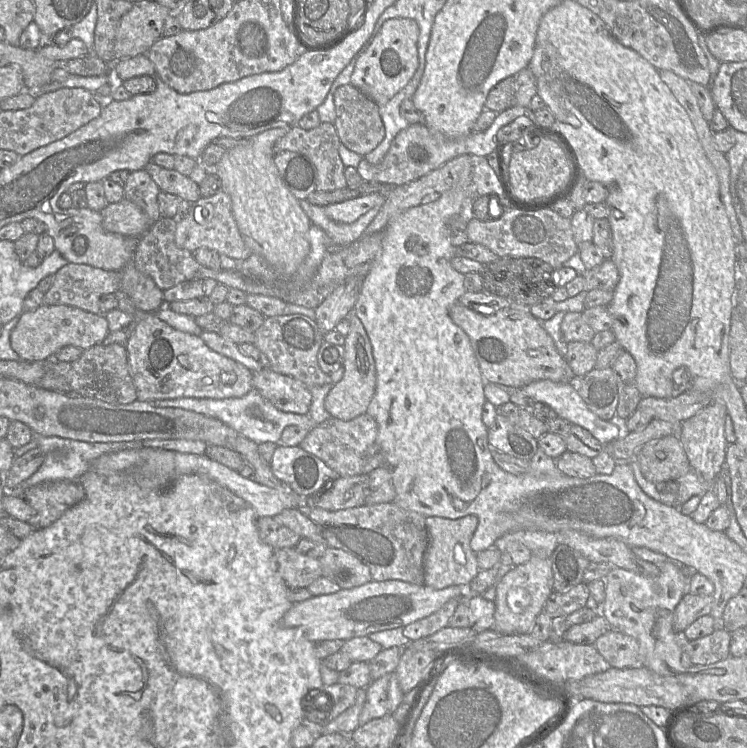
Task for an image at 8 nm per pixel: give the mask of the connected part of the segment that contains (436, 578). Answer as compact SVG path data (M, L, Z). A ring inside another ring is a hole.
M474 515L455 520L437 516L425 517L428 546L424 554L423 566L424 582L427 586L434 589L443 589L453 585L465 588L476 577L480 568L477 563L477 553L471 549L470 541L477 523L478 519Z

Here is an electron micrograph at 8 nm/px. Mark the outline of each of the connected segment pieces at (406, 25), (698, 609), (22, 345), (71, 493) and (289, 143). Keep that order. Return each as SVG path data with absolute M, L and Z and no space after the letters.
M411 18L386 20L356 58L351 84L378 106L386 105L410 82L419 66L418 23Z
M686 593L678 603L673 614L673 629L683 633L698 618L711 613L713 596Z
M42 304L33 311L23 311L12 330L10 344L24 361L42 361L52 358L64 346L73 345L82 350L102 344L108 335L108 321L103 314L94 314L69 305Z
M56 481L25 489L21 497L34 509L35 515L28 522L35 529L44 528L78 504L85 492L78 482Z
M321 122L319 126L304 130L299 126L290 128L287 133L274 144L274 153L281 151L298 152L306 156L315 166L317 172L317 191L334 191L347 187L344 169L345 166L339 156L341 142L335 126L332 123Z

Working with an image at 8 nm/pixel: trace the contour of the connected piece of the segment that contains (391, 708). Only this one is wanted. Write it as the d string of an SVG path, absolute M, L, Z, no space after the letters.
M396 671L372 680L366 690L366 700L360 714L359 725L385 715L393 715L404 697Z

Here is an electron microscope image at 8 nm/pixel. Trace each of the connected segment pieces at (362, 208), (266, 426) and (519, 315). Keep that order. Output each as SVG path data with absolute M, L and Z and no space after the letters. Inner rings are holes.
M369 194L340 203L323 206L325 214L338 223L352 223L374 207L382 207L385 197Z
M254 388L241 398L176 398L157 400L154 401L153 404L157 407L183 408L185 410L216 418L236 430L240 435L255 442L257 445L264 442L279 444L283 429L287 426L296 425L310 431L318 425L309 417L309 414L300 415L278 410L268 400L264 399ZM253 406L257 406L261 409L261 418L256 418L250 415L250 408Z
M460 302L449 308L451 320L469 337L485 382L521 388L534 381L574 382L576 377L554 341L531 312L530 307L511 304L492 315L483 315Z

